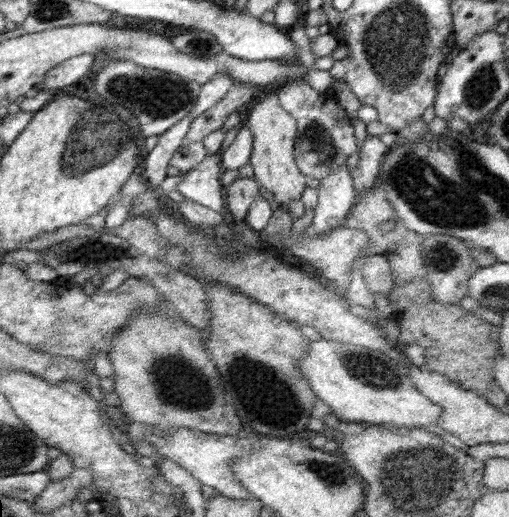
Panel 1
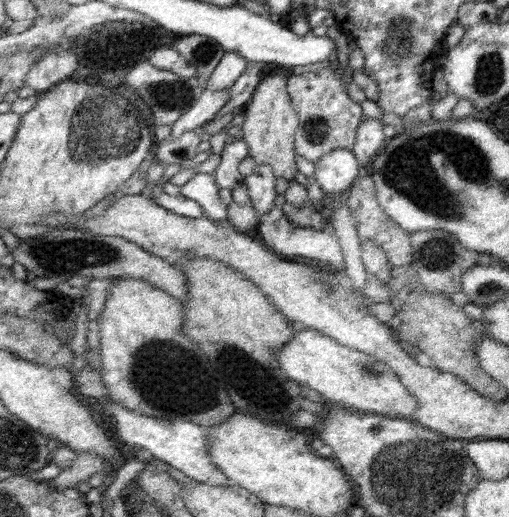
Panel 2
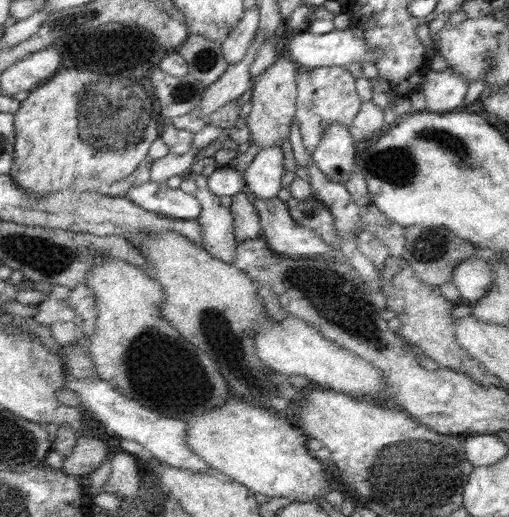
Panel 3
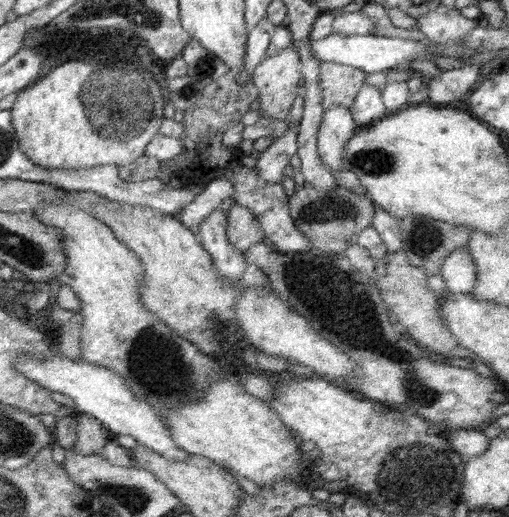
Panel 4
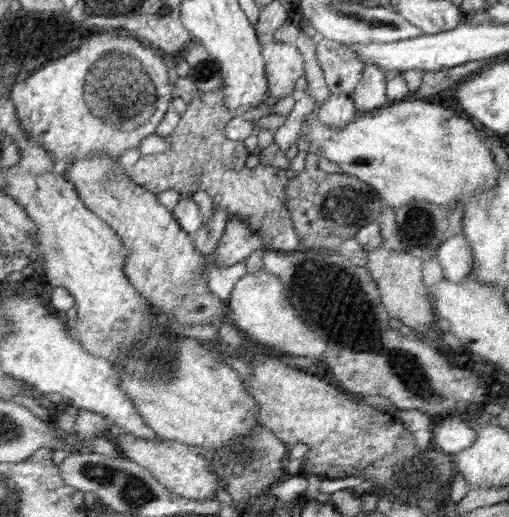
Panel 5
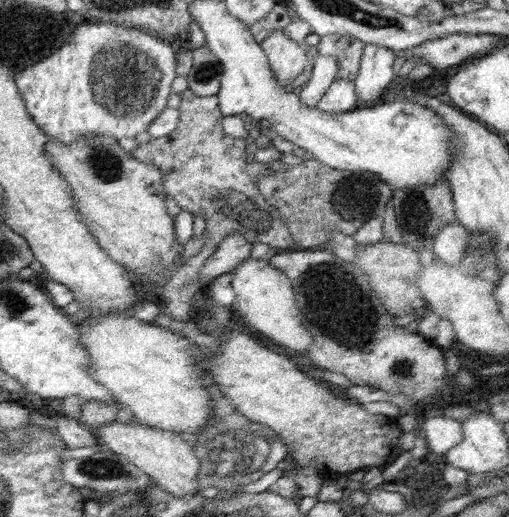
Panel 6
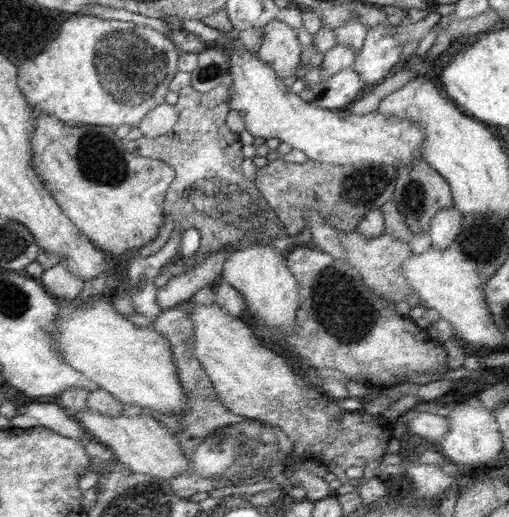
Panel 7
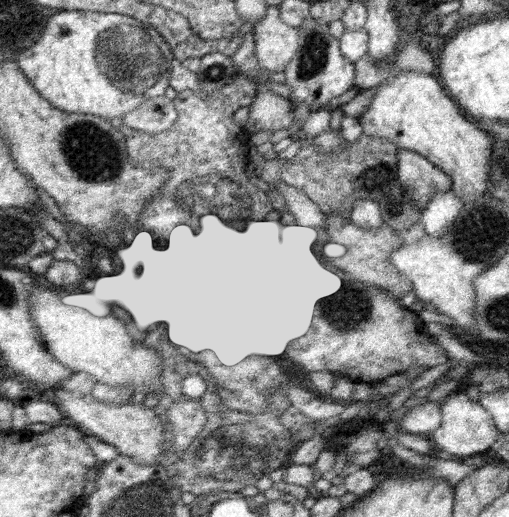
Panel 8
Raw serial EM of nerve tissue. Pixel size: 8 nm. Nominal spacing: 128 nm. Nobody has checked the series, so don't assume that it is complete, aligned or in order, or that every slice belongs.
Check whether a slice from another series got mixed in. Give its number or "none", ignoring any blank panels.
none

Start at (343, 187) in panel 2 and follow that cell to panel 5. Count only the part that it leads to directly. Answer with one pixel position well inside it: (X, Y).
(338, 111)

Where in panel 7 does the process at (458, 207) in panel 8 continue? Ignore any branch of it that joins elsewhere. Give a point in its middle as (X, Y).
(447, 225)

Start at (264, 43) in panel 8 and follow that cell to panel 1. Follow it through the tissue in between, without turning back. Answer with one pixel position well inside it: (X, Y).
(275, 130)

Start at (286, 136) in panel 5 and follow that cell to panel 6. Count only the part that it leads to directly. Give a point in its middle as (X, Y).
(325, 69)

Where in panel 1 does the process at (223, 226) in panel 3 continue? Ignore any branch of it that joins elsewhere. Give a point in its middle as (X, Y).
(204, 185)

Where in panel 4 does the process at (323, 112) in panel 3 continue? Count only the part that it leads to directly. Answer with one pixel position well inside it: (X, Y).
(341, 85)

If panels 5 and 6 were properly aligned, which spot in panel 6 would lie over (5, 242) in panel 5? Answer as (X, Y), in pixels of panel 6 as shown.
(5, 242)

